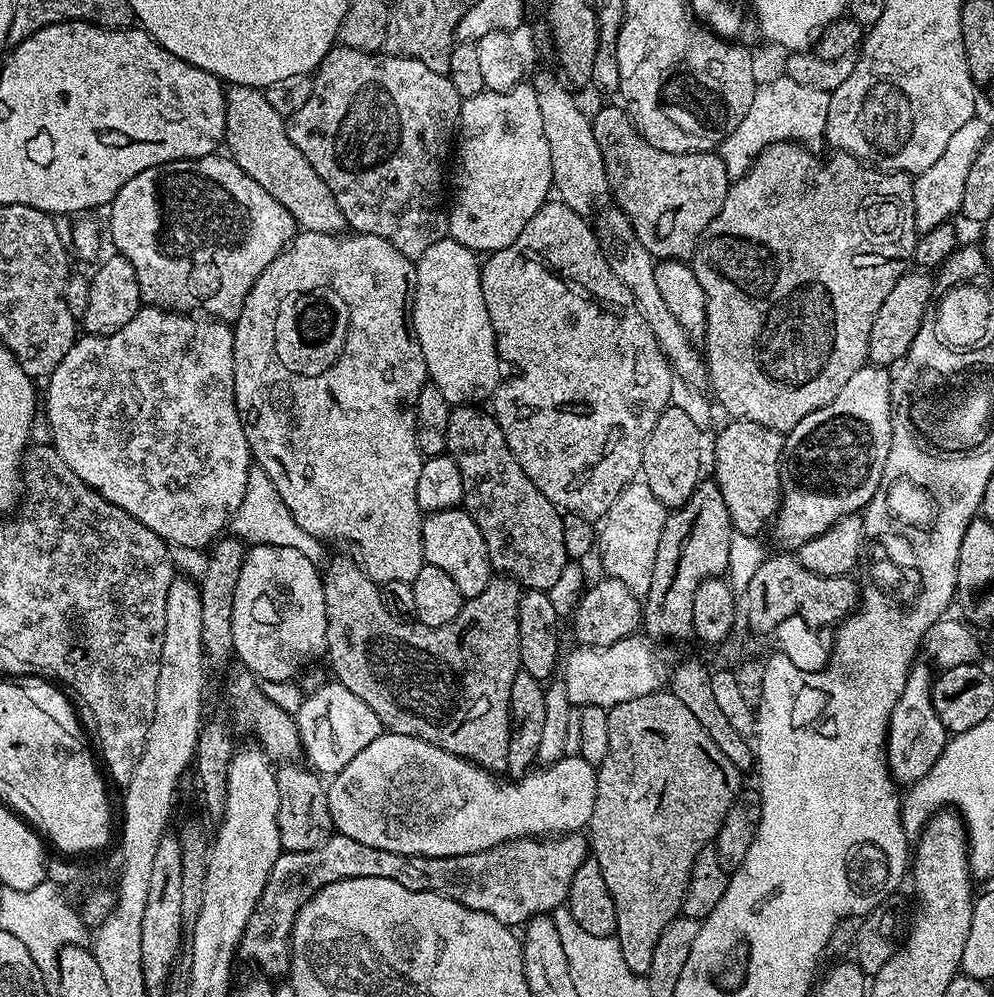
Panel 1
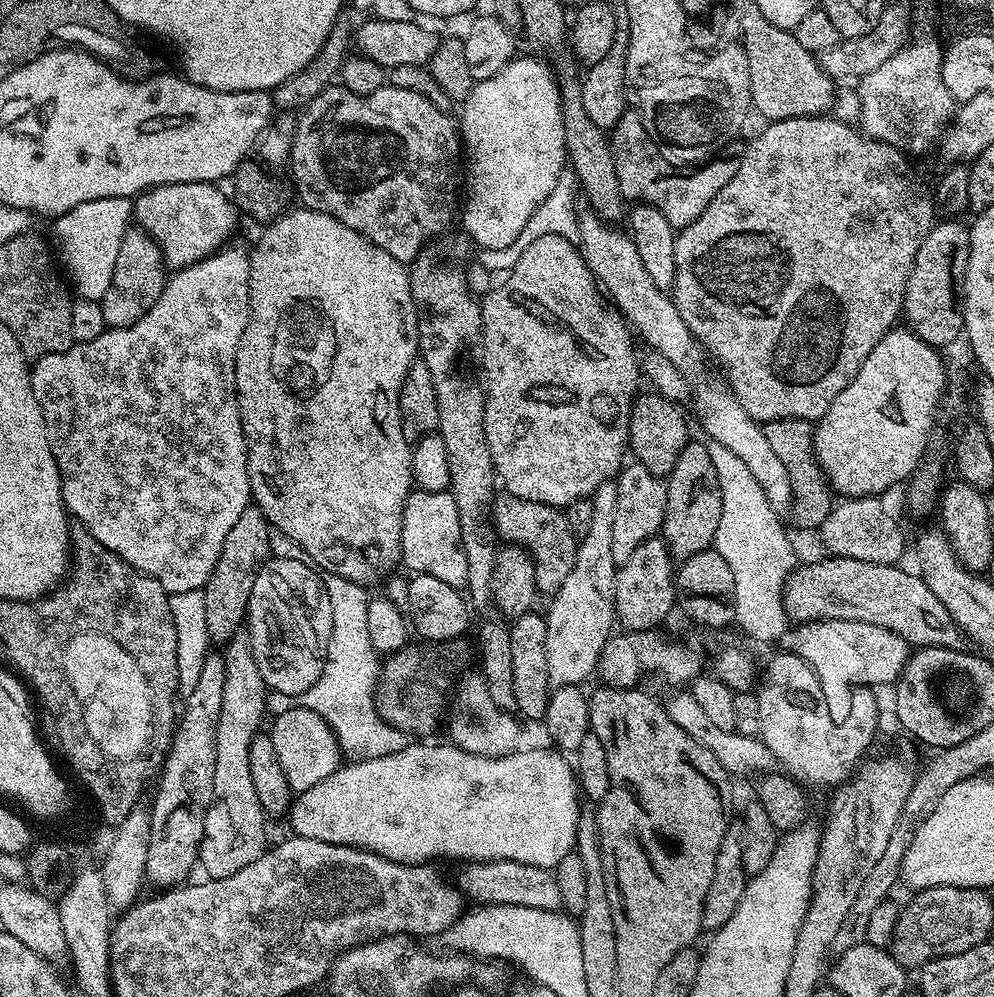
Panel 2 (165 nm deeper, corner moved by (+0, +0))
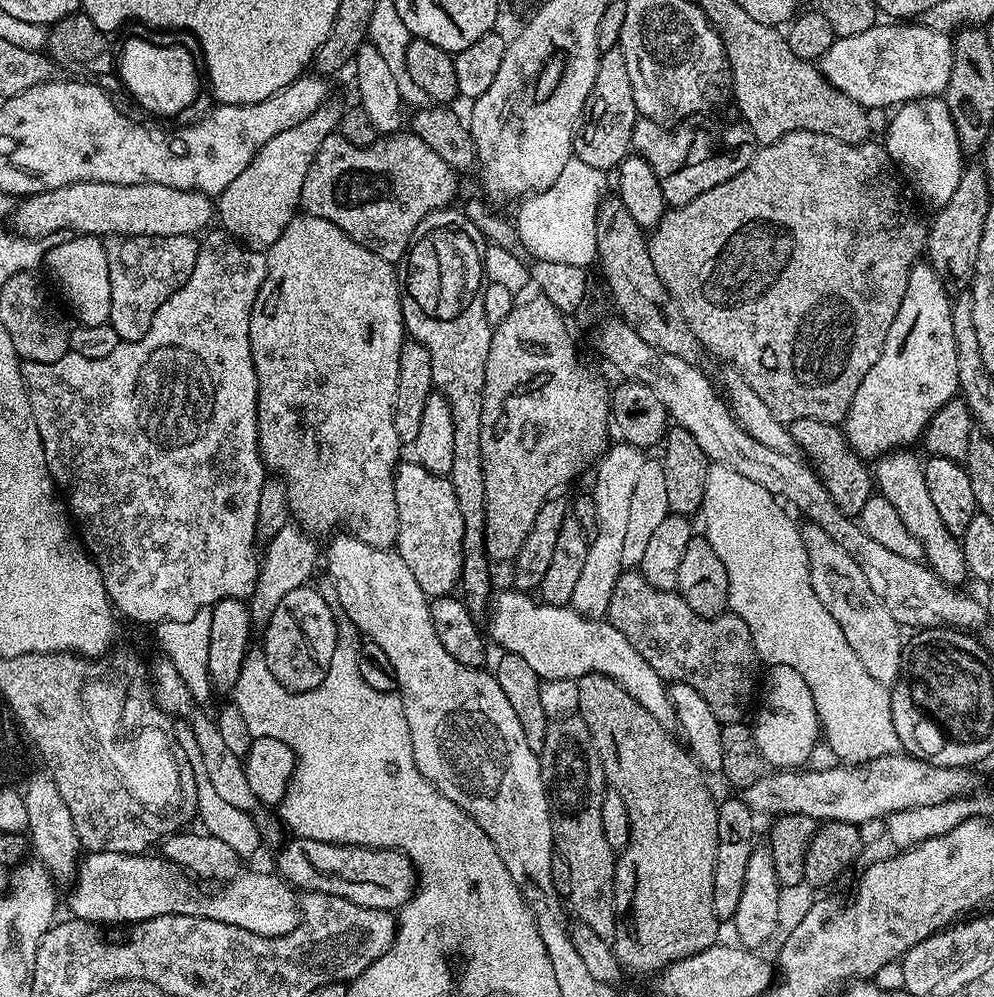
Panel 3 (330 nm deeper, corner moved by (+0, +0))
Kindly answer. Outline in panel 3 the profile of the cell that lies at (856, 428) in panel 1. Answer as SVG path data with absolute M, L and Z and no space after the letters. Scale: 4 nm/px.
M917 262L910 270L906 298L902 298L902 306L898 306L898 314L890 326L890 334L886 334L886 346L882 346L882 354L878 362L870 366L870 374L862 378L862 386L858 386L858 394L854 394L854 402L850 402L850 410L842 421L844 437L848 439L848 444L861 460L872 462L888 452L907 449L915 440L917 443L923 437L932 415L947 400L957 395L960 383L958 382L958 350L954 346L952 305L950 293L938 278L932 265L927 262Z

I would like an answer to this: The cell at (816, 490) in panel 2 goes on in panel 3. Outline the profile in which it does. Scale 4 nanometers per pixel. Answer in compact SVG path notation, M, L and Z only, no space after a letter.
M798 418L787 425L788 433L794 438L797 449L809 456L809 461L820 463L818 475L824 481L836 503L845 510L859 514L862 506L874 494L874 476L869 465L861 460L856 451L848 444L843 431L837 425L818 422L814 418Z

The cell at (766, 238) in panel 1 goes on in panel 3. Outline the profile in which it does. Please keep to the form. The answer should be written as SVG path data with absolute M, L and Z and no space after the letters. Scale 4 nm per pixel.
M810 130L786 134L772 144L757 147L746 170L734 174L734 178L714 186L714 190L706 190L706 194L698 194L698 198L690 202L669 207L647 237L658 278L662 278L672 300L682 310L696 339L707 351L709 348L720 356L729 356L731 367L752 387L754 394L766 402L770 414L785 422L814 418L818 422L839 425L843 421L850 410L850 402L854 402L854 394L858 394L858 386L862 386L862 378L870 374L870 366L878 362L882 346L886 346L886 334L890 334L902 298L906 298L910 270L921 259L928 242L929 225L912 209L907 194L900 189L902 180L896 165L888 157L883 143L872 143L847 144L830 138L830 134Z

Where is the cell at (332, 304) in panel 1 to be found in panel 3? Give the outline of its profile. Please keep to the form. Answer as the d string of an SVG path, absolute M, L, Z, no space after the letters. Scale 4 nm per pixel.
M307 214L293 216L282 230L281 237L267 249L266 255L268 273L258 290L254 310L250 314L250 350L258 374L256 417L262 462L269 473L277 472L288 483L288 508L296 515L293 516L295 523L305 532L332 534L339 529L336 527L340 523L344 523L348 527L345 529L362 542L375 548L391 549L398 538L398 502L394 494L394 478L396 465L402 460L402 445L394 430L394 402L398 394L398 362L402 346L406 343L404 311L400 301L402 284L397 269L378 258L378 254L366 250L366 246L354 242L354 238L338 230L334 222L326 222L326 218Z

